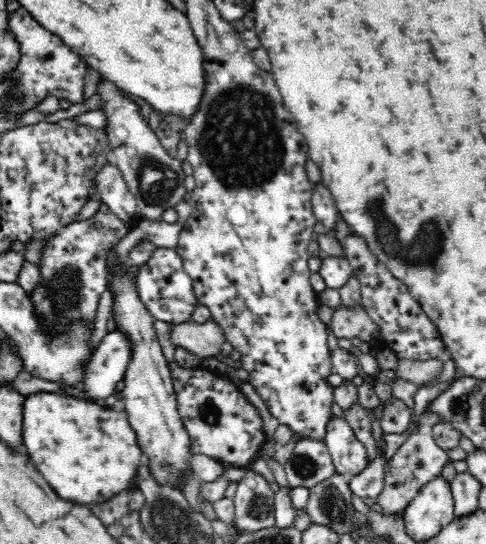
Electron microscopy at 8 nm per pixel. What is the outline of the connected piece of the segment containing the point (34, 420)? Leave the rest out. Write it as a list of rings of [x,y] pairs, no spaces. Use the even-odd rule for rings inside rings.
[[[38,393],[26,398],[22,412],[23,444],[31,454],[29,458],[61,498],[90,506],[101,504],[136,481],[143,451],[137,445],[137,435],[122,407],[103,408],[103,405],[61,393]]]

